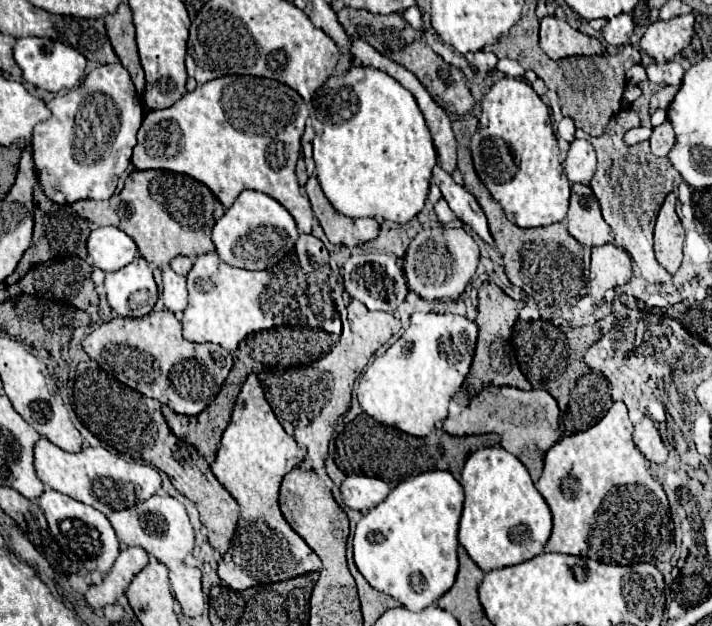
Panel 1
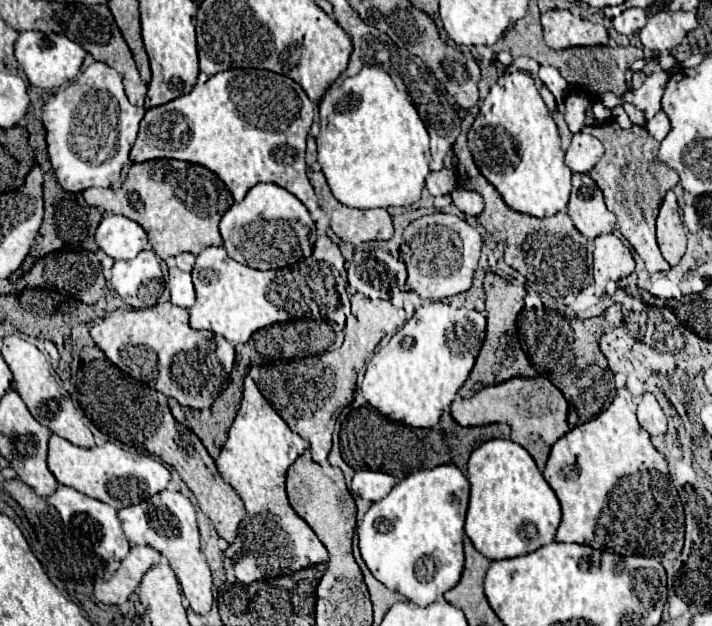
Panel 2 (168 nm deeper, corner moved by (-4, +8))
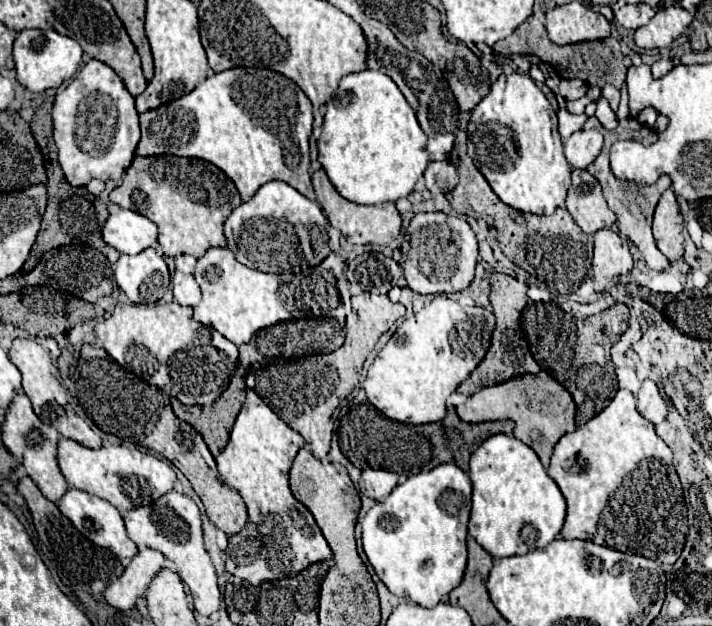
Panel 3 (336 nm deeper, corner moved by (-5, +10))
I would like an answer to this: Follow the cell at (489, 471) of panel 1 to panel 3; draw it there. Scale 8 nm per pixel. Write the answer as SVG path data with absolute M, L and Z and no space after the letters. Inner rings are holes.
M491 435L481 443L481 447L471 455L473 481L473 505L469 519L469 535L493 557L525 555L535 549L549 545L561 531L565 521L565 497L557 483L543 469L537 453L515 439L513 435Z

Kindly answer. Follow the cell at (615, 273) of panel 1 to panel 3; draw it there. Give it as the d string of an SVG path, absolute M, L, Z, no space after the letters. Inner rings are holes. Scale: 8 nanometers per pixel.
M601 229L595 233L595 255L593 255L593 279L601 285L595 285L597 291L603 291L609 283L613 283L617 277L627 275L633 269L633 257L629 245L615 229Z

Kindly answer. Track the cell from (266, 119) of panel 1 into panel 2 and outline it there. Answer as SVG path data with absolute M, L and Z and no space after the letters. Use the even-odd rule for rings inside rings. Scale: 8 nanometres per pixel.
M228 69L212 75L206 83L196 85L188 95L148 109L140 123L140 133L130 151L130 159L136 163L150 159L180 159L204 165L226 183L234 201L242 201L246 191L256 183L270 181L290 191L306 205L310 213L314 213L318 209L318 201L306 177L304 163L306 135L314 117L312 109L314 105L304 89L290 77L262 69Z

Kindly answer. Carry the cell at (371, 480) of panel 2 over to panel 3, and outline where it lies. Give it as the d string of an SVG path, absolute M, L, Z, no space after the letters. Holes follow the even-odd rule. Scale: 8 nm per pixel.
M365 469L359 481L361 491L375 501L383 501L395 489L395 485L397 485L397 475L383 469Z

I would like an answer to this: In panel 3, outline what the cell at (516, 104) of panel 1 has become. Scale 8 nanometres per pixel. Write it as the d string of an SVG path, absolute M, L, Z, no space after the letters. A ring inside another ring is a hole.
M501 75L489 95L471 111L467 135L469 157L505 205L523 213L551 215L565 203L571 165L563 155L557 113L531 77Z

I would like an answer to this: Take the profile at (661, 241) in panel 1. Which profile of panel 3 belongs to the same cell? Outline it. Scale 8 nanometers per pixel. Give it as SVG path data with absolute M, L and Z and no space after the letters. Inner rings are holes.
M667 189L653 215L653 237L657 241L659 251L669 259L677 261L684 254L683 215L679 211L675 193Z

